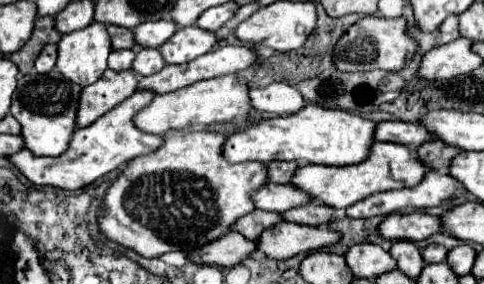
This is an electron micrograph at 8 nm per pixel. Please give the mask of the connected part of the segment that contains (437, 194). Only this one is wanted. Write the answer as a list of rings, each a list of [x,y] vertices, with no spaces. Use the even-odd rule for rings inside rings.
[[[429,170],[419,186],[403,188],[399,192],[381,192],[361,200],[347,208],[349,218],[371,218],[377,214],[391,214],[387,210],[405,210],[405,208],[433,208],[449,204],[465,192],[453,176],[441,176],[435,170]]]

